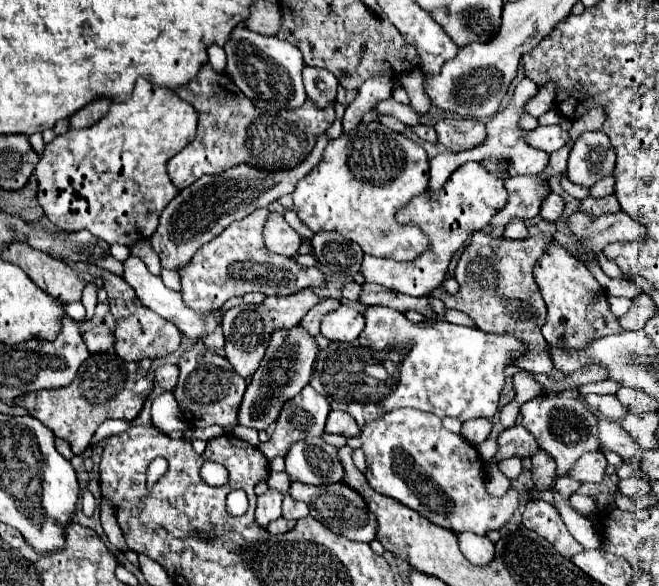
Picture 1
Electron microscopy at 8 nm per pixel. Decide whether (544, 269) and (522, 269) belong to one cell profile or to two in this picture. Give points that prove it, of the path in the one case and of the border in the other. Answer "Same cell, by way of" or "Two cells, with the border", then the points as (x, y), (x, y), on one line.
Two cells, with the border (544, 324), (547, 319), (547, 307), (534, 279), (533, 268), (536, 261), (542, 258), (544, 251), (546, 251), (547, 246), (551, 243), (551, 238)

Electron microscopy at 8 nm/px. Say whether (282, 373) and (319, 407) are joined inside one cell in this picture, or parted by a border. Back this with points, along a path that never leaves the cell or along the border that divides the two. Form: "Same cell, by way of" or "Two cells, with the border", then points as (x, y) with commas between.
Two cells, with the border (275, 424), (284, 403), (288, 399), (293, 399), (309, 384)

